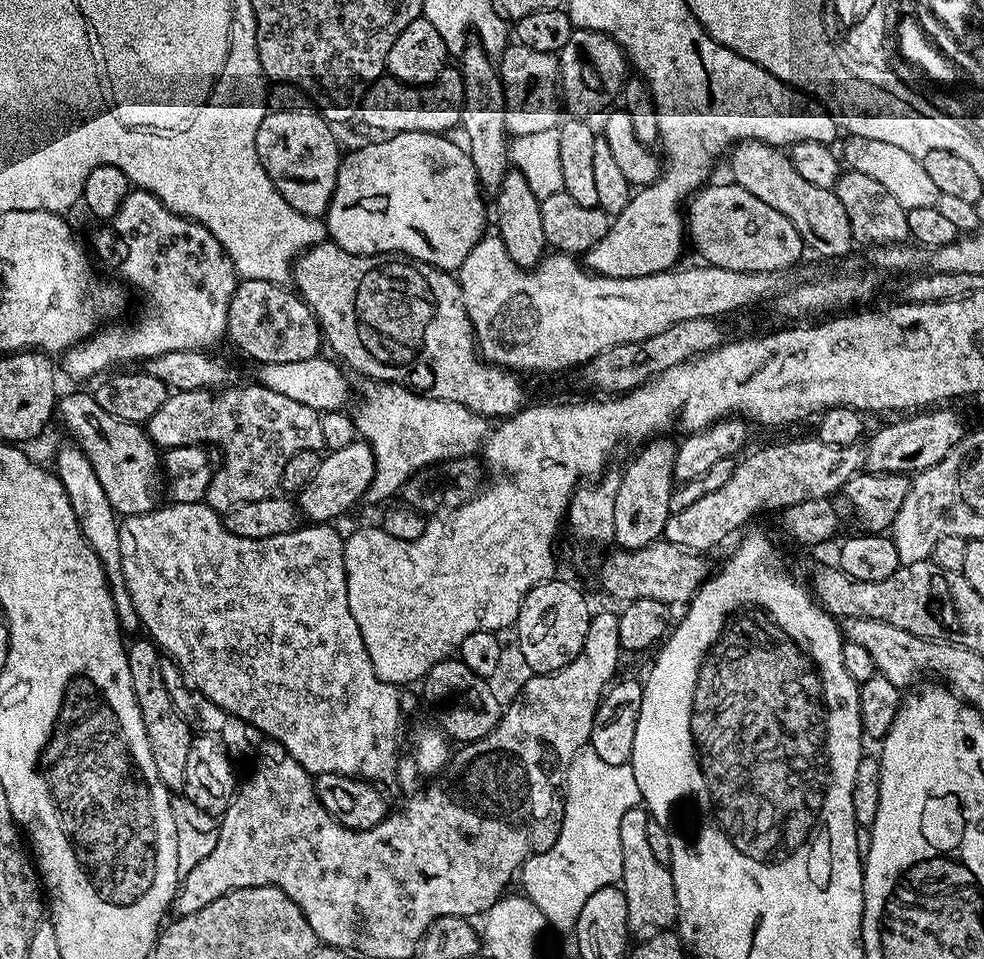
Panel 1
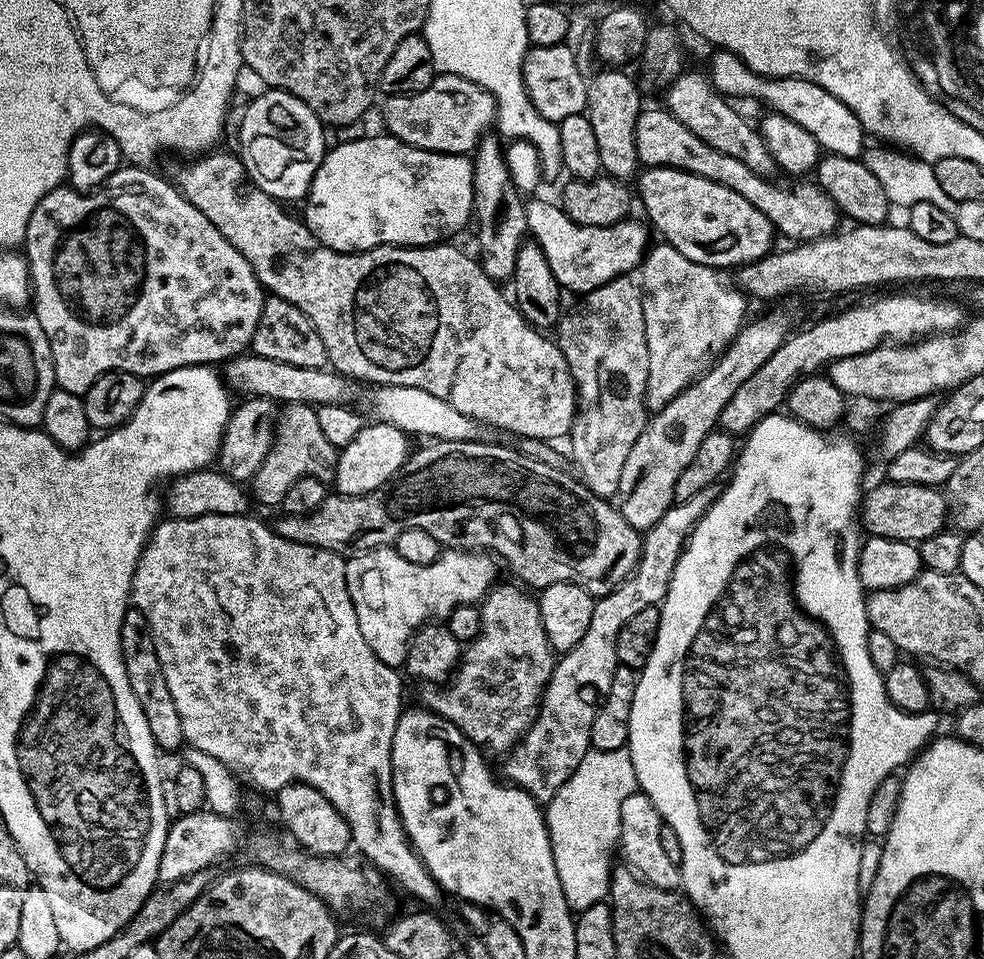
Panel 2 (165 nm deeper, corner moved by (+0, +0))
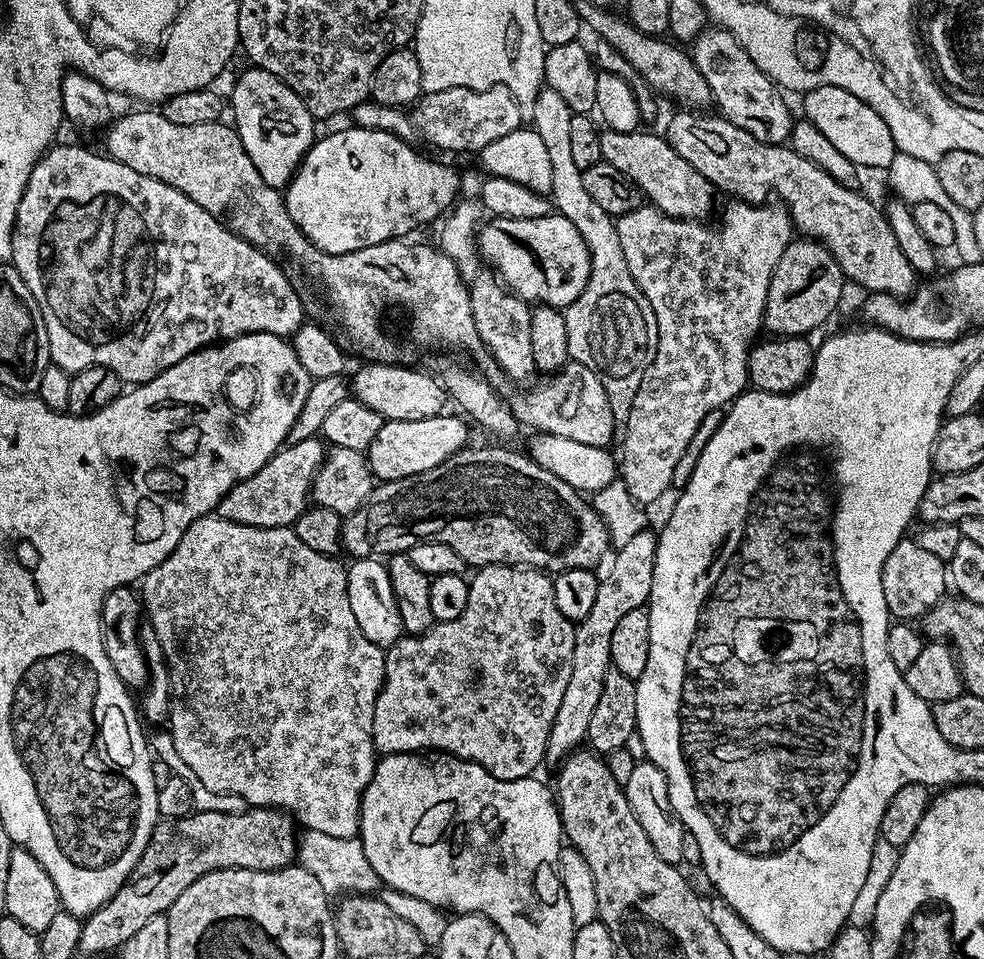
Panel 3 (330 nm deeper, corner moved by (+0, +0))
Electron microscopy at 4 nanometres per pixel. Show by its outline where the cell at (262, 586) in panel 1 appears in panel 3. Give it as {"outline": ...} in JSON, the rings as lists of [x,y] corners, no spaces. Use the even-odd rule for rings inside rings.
{"outline":[[[215,514],[199,516],[186,530],[186,534],[182,534],[182,542],[178,542],[178,546],[174,546],[172,553],[158,566],[154,566],[154,570],[150,570],[144,575],[142,581],[142,587],[144,587],[144,592],[142,590],[142,603],[147,623],[154,630],[154,634],[158,638],[158,646],[162,646],[164,663],[168,665],[170,731],[173,744],[175,749],[178,750],[178,755],[182,758],[182,761],[186,762],[186,765],[193,770],[193,778],[206,786],[207,789],[216,791],[218,794],[237,795],[244,799],[248,806],[274,808],[285,814],[291,814],[301,825],[304,823],[303,827],[307,830],[322,831],[325,834],[330,834],[331,837],[350,839],[355,837],[360,831],[360,800],[364,796],[366,786],[374,774],[378,759],[378,753],[372,741],[372,731],[374,730],[374,706],[384,681],[385,649],[379,648],[374,642],[370,642],[370,638],[366,638],[366,634],[362,634],[362,630],[358,630],[358,621],[354,619],[354,610],[350,610],[348,574],[345,565],[343,563],[340,565],[338,561],[339,559],[331,556],[318,554],[318,550],[310,550],[310,546],[306,546],[306,542],[302,542],[302,538],[298,538],[298,534],[291,527],[259,528],[258,526],[242,526],[238,522],[223,520],[221,516]]]}

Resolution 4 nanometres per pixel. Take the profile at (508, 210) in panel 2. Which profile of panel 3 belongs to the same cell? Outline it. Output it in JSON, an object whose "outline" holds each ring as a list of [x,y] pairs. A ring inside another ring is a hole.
{"outline":[[[481,270],[468,289],[474,326],[484,348],[494,358],[501,373],[512,380],[528,380],[537,375],[534,354],[530,351],[532,308],[527,300],[514,295],[507,284],[492,270]]]}

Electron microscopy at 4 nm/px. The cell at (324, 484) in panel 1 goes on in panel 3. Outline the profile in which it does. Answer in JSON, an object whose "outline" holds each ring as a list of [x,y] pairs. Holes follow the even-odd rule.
{"outline":[[[441,414],[434,418],[422,418],[418,422],[385,420],[382,430],[378,430],[374,442],[370,442],[366,453],[373,477],[380,482],[410,478],[414,474],[434,470],[434,466],[446,462],[446,458],[459,452],[469,443],[469,425],[459,415],[456,415],[457,417],[448,415]]]}

